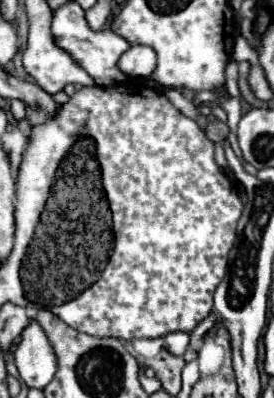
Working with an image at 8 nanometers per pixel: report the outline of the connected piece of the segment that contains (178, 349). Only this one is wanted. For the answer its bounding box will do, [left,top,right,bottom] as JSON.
[165,333,189,355]

